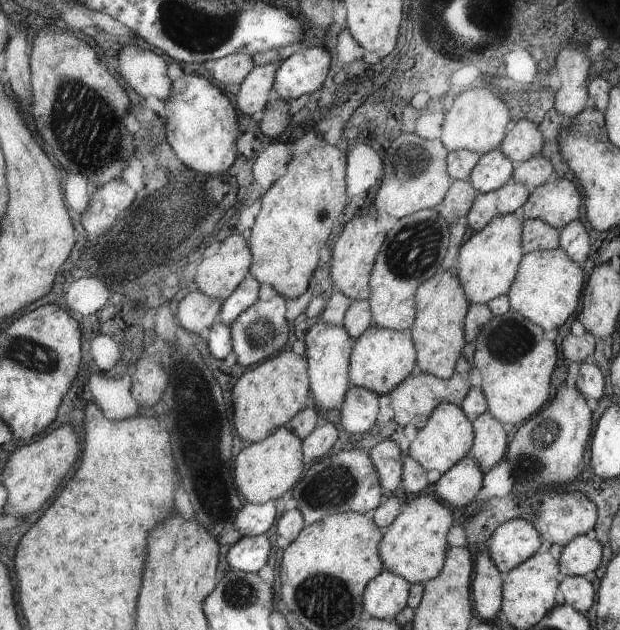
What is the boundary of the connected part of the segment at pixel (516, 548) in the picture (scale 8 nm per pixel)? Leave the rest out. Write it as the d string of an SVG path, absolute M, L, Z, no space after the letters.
M526 517L512 519L502 525L498 525L488 541L488 557L494 561L500 575L510 573L520 563L528 561L532 553L540 547L540 539L530 523L526 523Z

